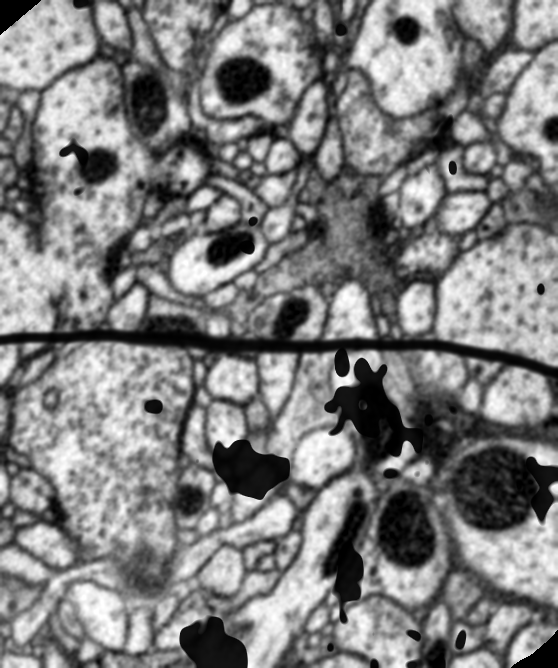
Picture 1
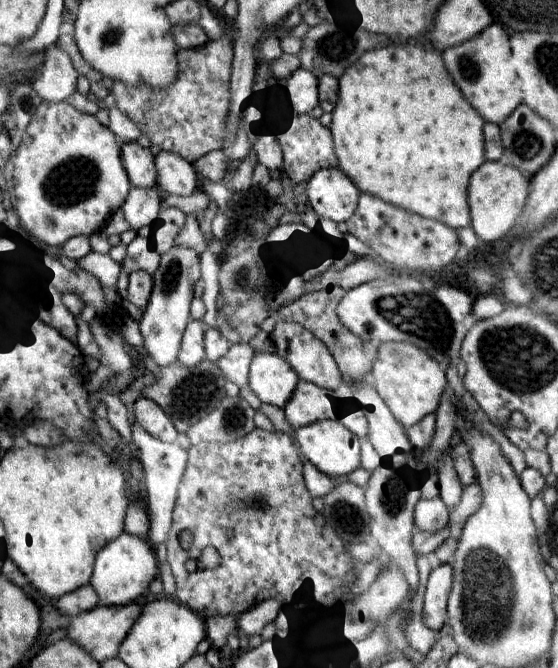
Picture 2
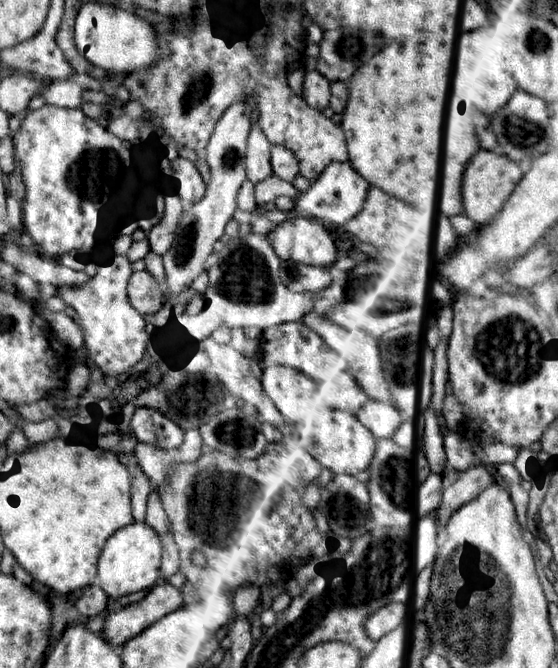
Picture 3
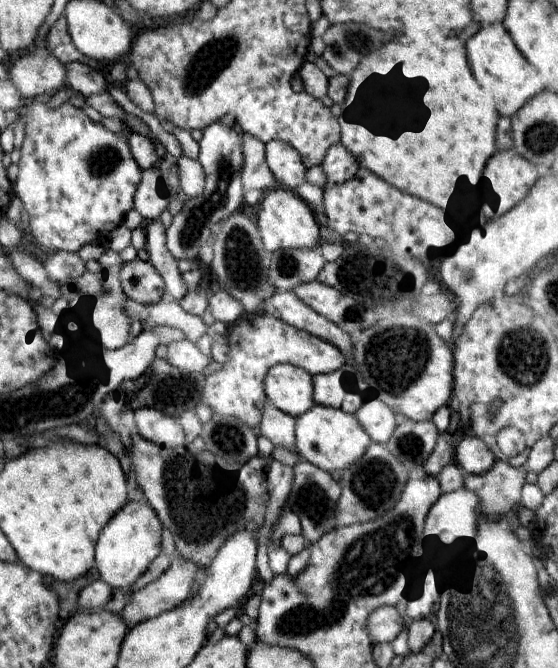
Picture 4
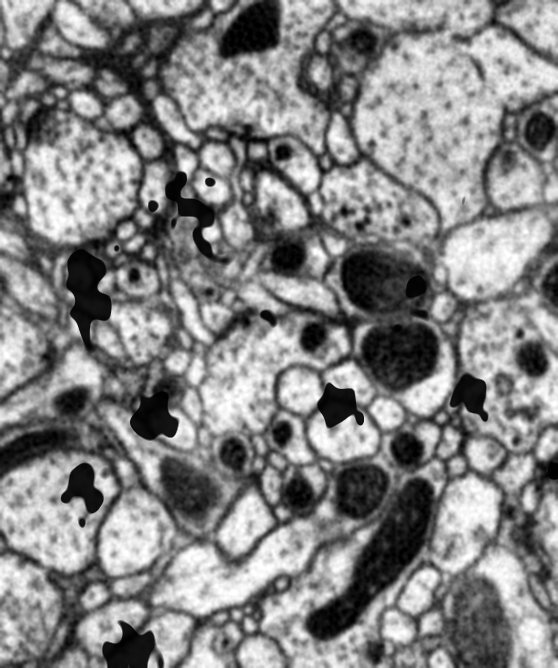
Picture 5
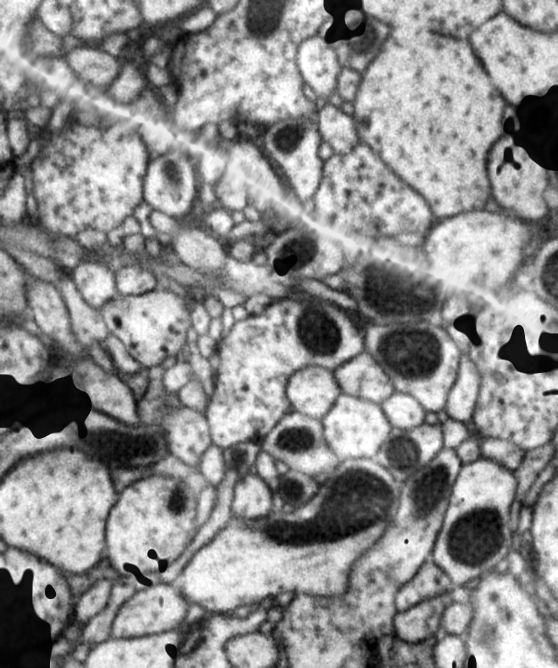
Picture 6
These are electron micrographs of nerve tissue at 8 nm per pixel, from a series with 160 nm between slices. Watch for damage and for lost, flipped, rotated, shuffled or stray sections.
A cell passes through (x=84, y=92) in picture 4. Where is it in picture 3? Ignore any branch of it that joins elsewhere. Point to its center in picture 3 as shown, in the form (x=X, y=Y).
(x=41, y=57)

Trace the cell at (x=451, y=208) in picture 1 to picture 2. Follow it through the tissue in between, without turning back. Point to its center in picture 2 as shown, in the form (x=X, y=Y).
(x=303, y=92)

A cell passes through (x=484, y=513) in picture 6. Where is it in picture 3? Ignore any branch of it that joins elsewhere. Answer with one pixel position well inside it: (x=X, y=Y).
(x=392, y=665)

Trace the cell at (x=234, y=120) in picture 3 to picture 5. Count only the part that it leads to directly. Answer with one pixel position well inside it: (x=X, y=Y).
(x=216, y=156)

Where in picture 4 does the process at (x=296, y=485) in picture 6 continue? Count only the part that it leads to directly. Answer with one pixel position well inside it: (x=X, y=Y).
(x=315, y=496)

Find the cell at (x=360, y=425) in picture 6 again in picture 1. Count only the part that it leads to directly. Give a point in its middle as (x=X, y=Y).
(x=226, y=429)

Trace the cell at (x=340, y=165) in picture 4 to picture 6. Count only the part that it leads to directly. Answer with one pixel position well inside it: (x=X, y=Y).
(x=337, y=129)

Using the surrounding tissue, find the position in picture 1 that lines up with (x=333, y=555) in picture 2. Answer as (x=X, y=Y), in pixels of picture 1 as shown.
(x=144, y=505)

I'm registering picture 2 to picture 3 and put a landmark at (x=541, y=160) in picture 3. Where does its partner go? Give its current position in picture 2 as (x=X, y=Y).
(x=550, y=165)

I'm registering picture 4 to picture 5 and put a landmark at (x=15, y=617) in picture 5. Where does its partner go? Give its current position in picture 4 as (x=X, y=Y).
(x=15, y=617)

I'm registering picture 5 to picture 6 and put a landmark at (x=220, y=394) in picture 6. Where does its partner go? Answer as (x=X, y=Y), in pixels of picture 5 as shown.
(x=215, y=391)

